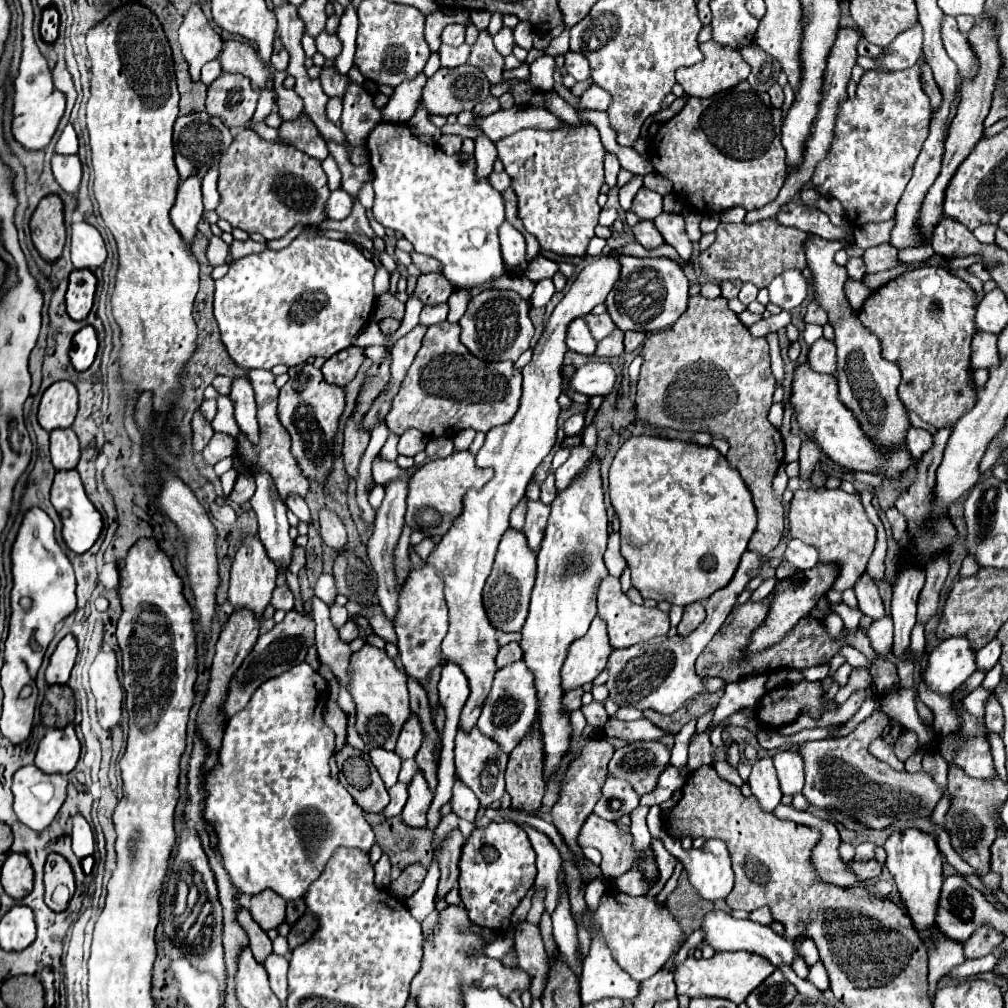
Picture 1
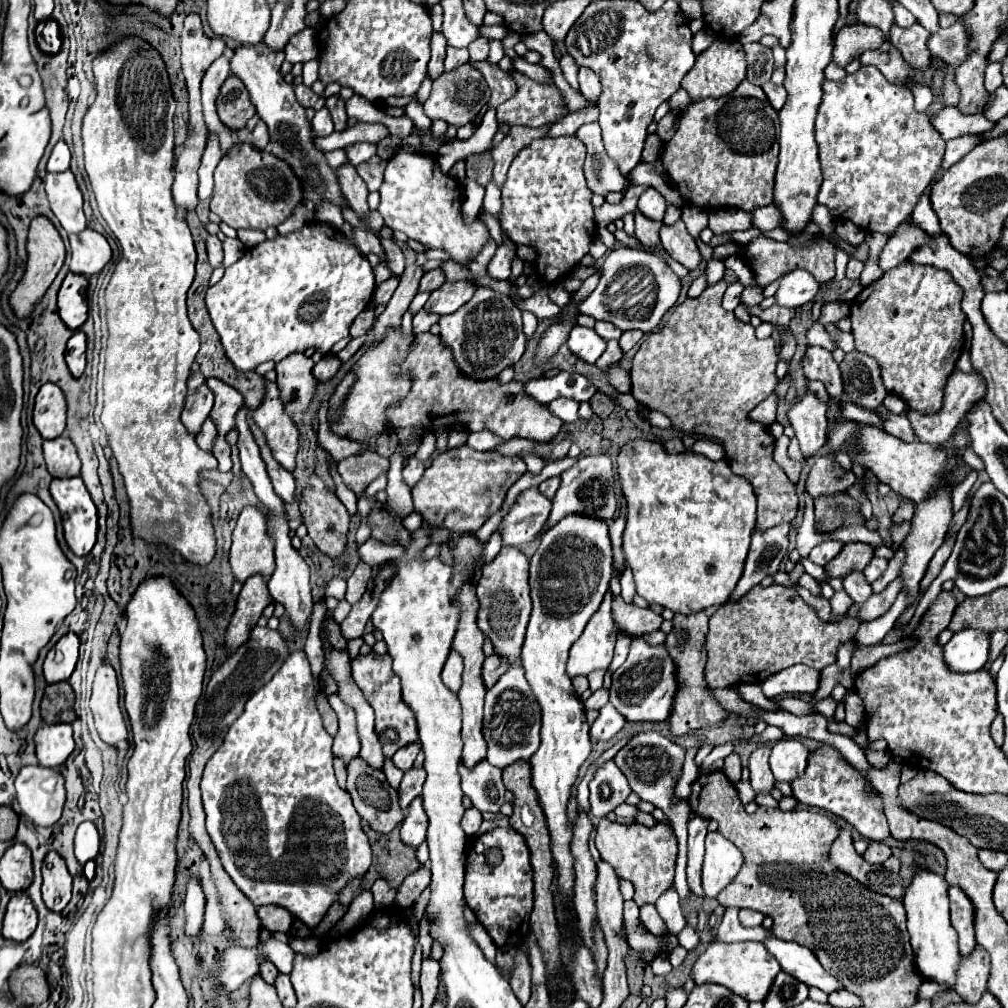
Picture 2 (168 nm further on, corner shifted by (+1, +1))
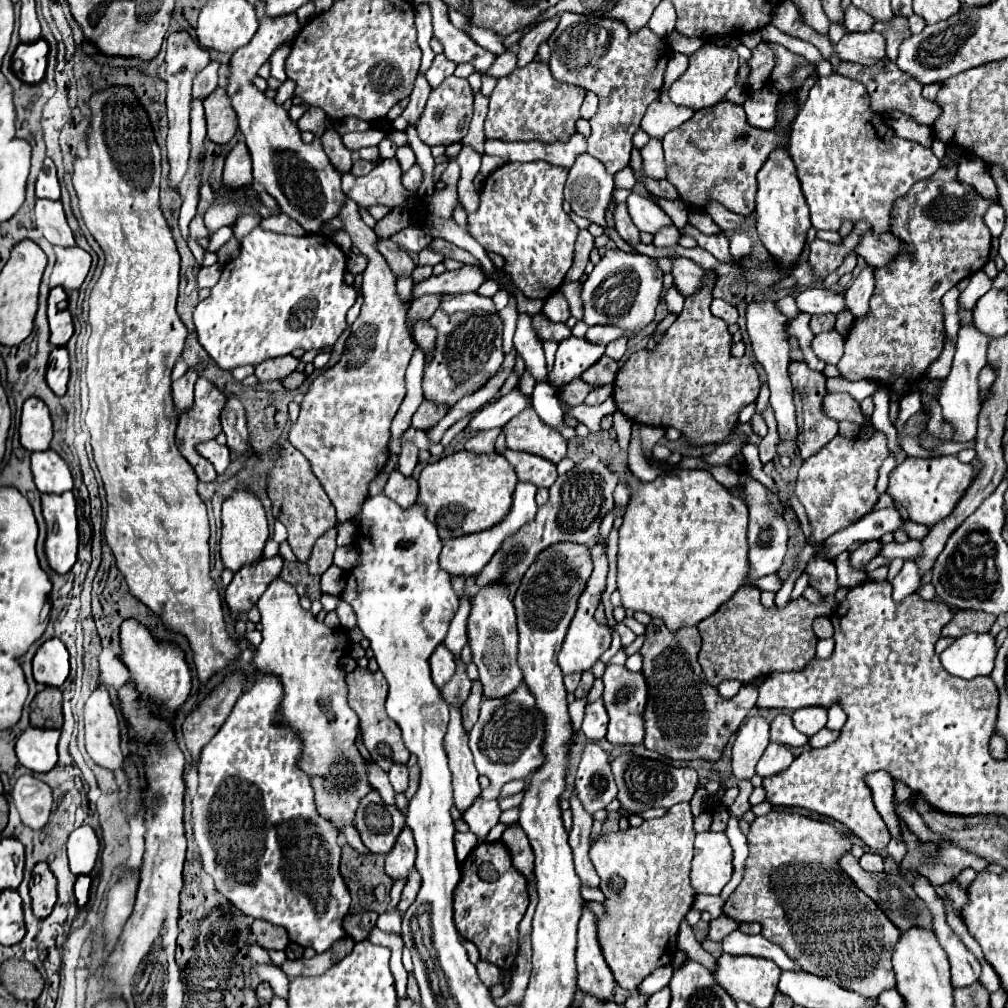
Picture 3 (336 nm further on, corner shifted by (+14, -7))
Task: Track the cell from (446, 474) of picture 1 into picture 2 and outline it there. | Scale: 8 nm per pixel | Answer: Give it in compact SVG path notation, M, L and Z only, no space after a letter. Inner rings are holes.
M463 445L459 449L447 449L439 457L433 459L433 463L425 469L421 481L411 489L415 511L423 517L425 525L429 527L445 527L451 533L469 533L477 531L503 503L507 489L525 473L525 463L519 457L503 457L499 453L481 453L471 449L469 445Z

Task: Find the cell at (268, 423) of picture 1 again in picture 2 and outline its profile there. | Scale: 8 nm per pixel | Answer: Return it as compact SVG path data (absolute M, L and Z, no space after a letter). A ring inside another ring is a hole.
M265 379L265 401L261 401L261 405L251 411L251 417L263 431L273 459L293 473L299 451L299 431L283 413L283 403L279 401L279 389L275 383Z

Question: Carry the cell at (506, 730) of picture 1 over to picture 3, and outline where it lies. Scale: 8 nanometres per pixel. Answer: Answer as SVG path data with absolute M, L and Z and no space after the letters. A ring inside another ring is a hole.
M526 685L518 687L516 693L504 699L484 699L480 709L480 719L470 731L470 743L468 743L478 773L490 779L490 787L482 789L482 797L498 799L504 783L512 779L524 779L532 771L536 771L544 763L542 743L544 743L544 715L540 713L540 709L536 709L536 699L526 689ZM496 715L502 721L492 723ZM506 721L516 721L516 723L506 723Z

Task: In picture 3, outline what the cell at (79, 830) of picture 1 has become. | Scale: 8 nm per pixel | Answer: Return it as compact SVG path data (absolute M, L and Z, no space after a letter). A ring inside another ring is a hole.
M82 825L68 837L68 859L70 871L78 875L88 875L98 859L100 841L90 825Z

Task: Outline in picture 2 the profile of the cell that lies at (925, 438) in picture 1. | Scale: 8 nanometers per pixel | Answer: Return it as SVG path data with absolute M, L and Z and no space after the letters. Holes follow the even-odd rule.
M881 407L881 409L877 409L877 413L885 419L883 429L887 433L891 433L893 437L899 437L901 441L907 441L907 443L911 443L911 441L917 439L915 433L913 433L913 429L911 429L911 425L909 425L909 421L907 421L907 417L905 417L905 411L899 413L899 415L893 415L885 407Z

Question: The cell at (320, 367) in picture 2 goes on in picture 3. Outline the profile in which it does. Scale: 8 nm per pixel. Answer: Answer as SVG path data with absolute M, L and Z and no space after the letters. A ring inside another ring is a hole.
M294 371L294 373L290 373L288 377L284 377L282 385L284 385L286 389L294 391L294 389L298 389L298 387L304 383L304 379L306 379L306 375L304 375L304 373L300 373L300 371Z

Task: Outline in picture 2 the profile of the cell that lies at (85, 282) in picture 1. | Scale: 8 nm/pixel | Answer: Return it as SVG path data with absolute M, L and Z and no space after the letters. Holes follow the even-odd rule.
M69 271L59 289L59 315L73 331L77 331L87 319L87 285L87 277Z

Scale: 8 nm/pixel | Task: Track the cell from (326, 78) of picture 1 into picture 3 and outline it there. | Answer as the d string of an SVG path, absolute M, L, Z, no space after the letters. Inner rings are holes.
M326 129L326 133L322 135L322 145L324 145L324 151L326 151L328 159L336 167L336 171L350 173L350 169L352 169L352 153L342 145L342 139L334 129Z

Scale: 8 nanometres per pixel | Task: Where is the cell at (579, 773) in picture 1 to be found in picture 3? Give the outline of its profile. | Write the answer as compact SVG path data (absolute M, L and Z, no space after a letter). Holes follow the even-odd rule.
M586 907L578 925L576 965L578 965L578 989L592 997L600 997L602 1001L612 1001L616 981L596 941L596 917Z

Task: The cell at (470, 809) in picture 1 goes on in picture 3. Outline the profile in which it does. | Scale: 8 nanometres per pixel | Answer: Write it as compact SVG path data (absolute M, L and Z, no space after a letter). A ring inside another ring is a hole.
M468 831L468 833L456 833L454 843L456 843L456 857L462 863L468 857L468 853L478 845L478 839L474 833Z

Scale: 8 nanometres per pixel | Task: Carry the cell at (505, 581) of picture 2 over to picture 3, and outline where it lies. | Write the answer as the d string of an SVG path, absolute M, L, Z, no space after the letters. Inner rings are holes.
M488 585L478 591L472 601L472 611L468 617L468 643L472 647L474 663L480 671L480 683L484 699L506 697L514 693L522 683L524 675L518 667L518 631L516 631L516 611L510 601L510 591L504 585Z

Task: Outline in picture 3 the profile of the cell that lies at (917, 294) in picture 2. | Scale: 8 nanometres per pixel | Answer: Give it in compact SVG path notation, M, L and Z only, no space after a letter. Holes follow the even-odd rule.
M940 167L928 181L916 183L896 205L892 207L890 233L906 245L906 253L896 255L888 265L874 269L874 295L870 299L870 313L864 321L856 321L844 341L844 357L838 369L844 379L874 379L886 385L890 391L908 393L924 377L924 369L940 355L944 343L944 315L942 315L942 295L952 289L958 281L980 271L988 263L992 236L986 229L982 215L990 201L982 199L970 185L960 183L956 177L956 167Z

